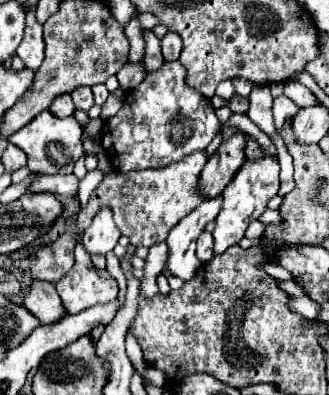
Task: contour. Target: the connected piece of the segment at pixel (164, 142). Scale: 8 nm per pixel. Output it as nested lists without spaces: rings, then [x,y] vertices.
[[[166,61],[160,71],[146,75],[136,89],[126,93],[122,109],[104,123],[102,147],[112,159],[112,165],[120,173],[128,173],[132,169],[152,169],[154,165],[170,165],[194,151],[204,151],[218,133],[220,133],[220,121],[214,113],[210,99],[188,87],[186,69],[182,67],[180,61],[174,63]]]

